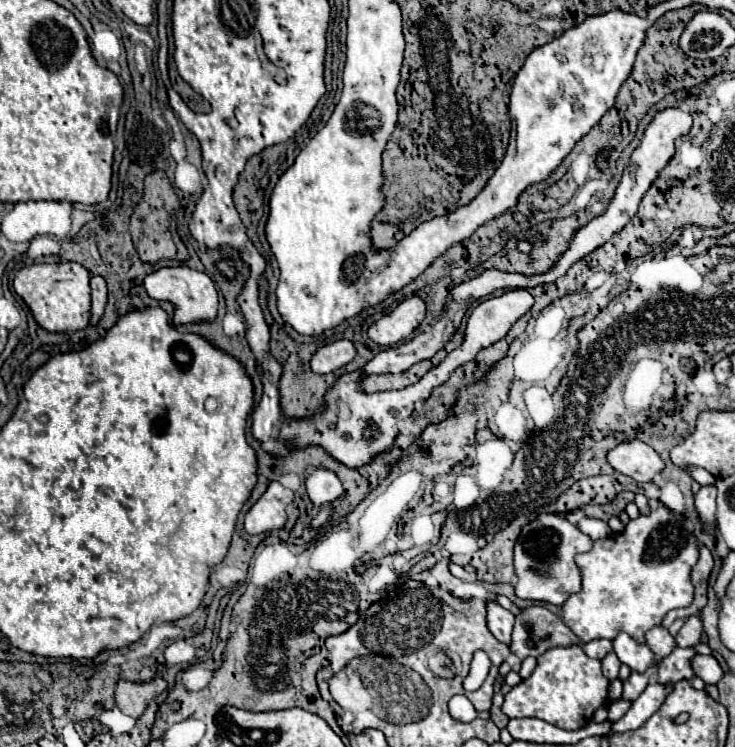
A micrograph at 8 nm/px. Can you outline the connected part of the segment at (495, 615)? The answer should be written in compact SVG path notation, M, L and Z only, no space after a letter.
M487 601L489 631L497 637L497 641L501 641L505 645L509 645L509 639L511 639L511 633L513 633L513 619L515 619L515 615L511 611L503 609L495 601Z

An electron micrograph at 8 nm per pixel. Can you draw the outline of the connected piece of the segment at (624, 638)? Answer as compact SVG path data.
M619 633L617 635L617 639L613 641L613 649L615 649L619 661L625 663L625 665L629 665L631 671L637 671L637 673L643 673L649 667L653 667L653 665L659 663L659 659L655 657L655 653L647 645L637 643L627 633Z

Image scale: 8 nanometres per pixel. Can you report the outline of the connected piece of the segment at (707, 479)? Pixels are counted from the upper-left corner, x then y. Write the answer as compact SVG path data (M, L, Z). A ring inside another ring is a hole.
M691 467L689 469L691 477L699 483L699 485L713 485L715 483L715 477L711 473L707 473L705 469L699 469L699 467Z

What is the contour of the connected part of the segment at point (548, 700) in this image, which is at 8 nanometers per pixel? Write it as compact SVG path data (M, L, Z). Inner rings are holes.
M579 645L553 647L537 657L533 675L505 695L501 711L507 717L537 717L561 729L573 731L585 727L593 719L595 709L607 703L607 687L609 681L601 673L601 663L587 657Z

